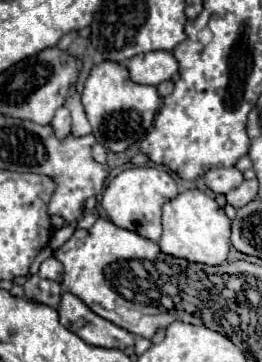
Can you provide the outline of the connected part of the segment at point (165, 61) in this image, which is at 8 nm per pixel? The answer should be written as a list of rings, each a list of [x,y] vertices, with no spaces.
[[[156,50],[156,52],[134,56],[126,68],[130,72],[132,82],[146,84],[146,86],[158,86],[170,80],[174,72],[178,72],[178,62],[172,56],[172,52]]]

